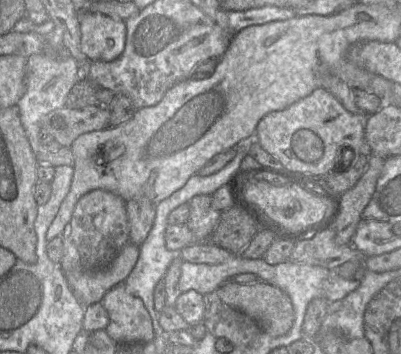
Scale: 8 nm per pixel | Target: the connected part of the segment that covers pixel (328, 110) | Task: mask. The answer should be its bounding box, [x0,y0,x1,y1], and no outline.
[255,86,369,176]

